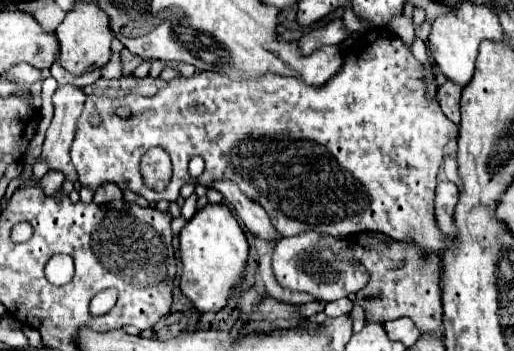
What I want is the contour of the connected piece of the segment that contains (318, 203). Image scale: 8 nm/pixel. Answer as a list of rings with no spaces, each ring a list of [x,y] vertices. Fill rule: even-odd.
[[[374,29],[370,33],[364,33],[360,39],[358,39],[358,45],[354,51],[350,51],[346,55],[346,61],[344,61],[344,67],[340,69],[340,75],[336,75],[328,85],[324,85],[322,89],[312,89],[308,85],[304,85],[300,79],[292,79],[292,77],[280,77],[280,75],[264,75],[260,79],[250,79],[250,81],[232,81],[228,75],[222,75],[218,71],[202,71],[202,73],[196,73],[194,77],[186,79],[186,77],[176,77],[168,83],[168,87],[160,89],[160,93],[156,97],[142,97],[142,95],[128,95],[124,99],[110,99],[110,97],[96,97],[96,95],[90,95],[86,99],[86,105],[84,105],[84,121],[80,121],[80,126],[76,129],[74,141],[70,150],[70,157],[76,171],[78,171],[78,179],[82,185],[90,187],[92,191],[96,191],[104,181],[112,181],[116,183],[122,191],[130,189],[134,193],[140,193],[144,199],[156,203],[160,199],[166,199],[166,201],[176,201],[178,199],[178,193],[180,193],[180,187],[186,185],[186,183],[200,183],[204,187],[212,187],[212,181],[216,179],[232,179],[236,185],[240,185],[240,189],[252,197],[256,203],[260,203],[272,225],[276,227],[278,233],[282,233],[284,237],[290,237],[290,235],[300,235],[304,231],[316,231],[316,233],[328,233],[328,235],[336,235],[336,237],[348,237],[348,235],[356,235],[356,233],[362,233],[362,231],[380,231],[388,237],[392,237],[394,241],[412,241],[420,247],[422,255],[432,255],[432,253],[438,253],[438,255],[444,255],[452,243],[450,237],[446,237],[438,225],[436,225],[436,217],[434,217],[434,189],[436,189],[436,177],[438,177],[438,169],[442,165],[442,157],[444,157],[444,145],[448,143],[452,131],[456,131],[456,125],[442,113],[440,109],[440,103],[438,103],[438,97],[426,97],[426,71],[432,71],[432,77],[436,79],[436,69],[434,69],[434,63],[420,63],[414,59],[414,55],[410,53],[410,49],[404,45],[404,41],[394,35],[392,31],[388,29]],[[120,105],[128,105],[132,109],[132,119],[120,119],[116,113],[114,113],[114,107],[120,107]],[[92,111],[98,111],[102,115],[102,125],[94,127],[88,123],[88,117]],[[152,147],[164,147],[170,157],[172,157],[172,177],[170,177],[170,183],[164,191],[154,191],[154,189],[144,189],[144,177],[140,173],[140,159],[142,155],[152,149]],[[198,155],[204,159],[206,163],[206,169],[200,177],[192,179],[190,173],[188,173],[188,161]]]

